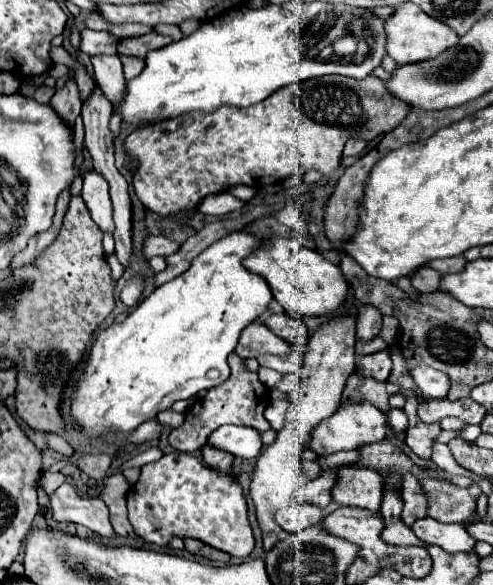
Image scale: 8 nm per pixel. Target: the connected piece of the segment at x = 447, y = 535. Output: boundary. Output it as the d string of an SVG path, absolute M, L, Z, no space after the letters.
M424 517L412 525L412 531L424 543L438 545L446 553L474 553L476 547L476 539L468 535L464 525L456 525L456 523L448 525L432 517Z

